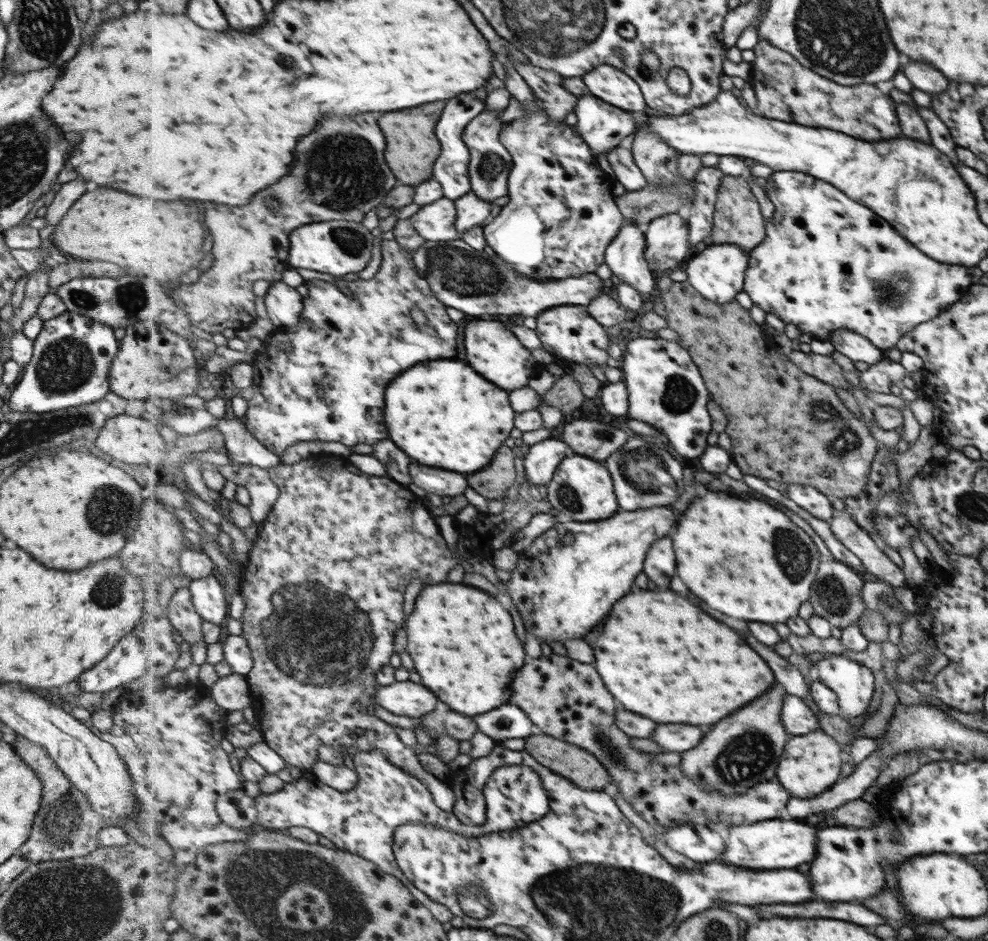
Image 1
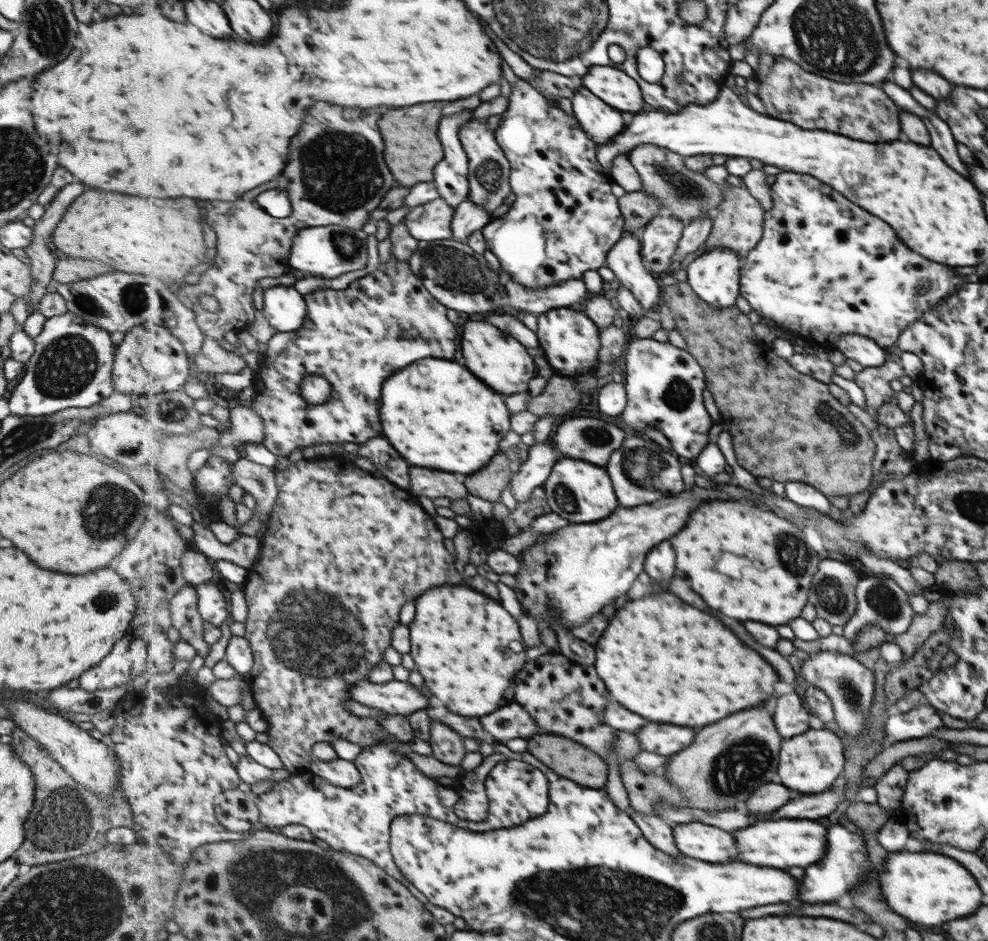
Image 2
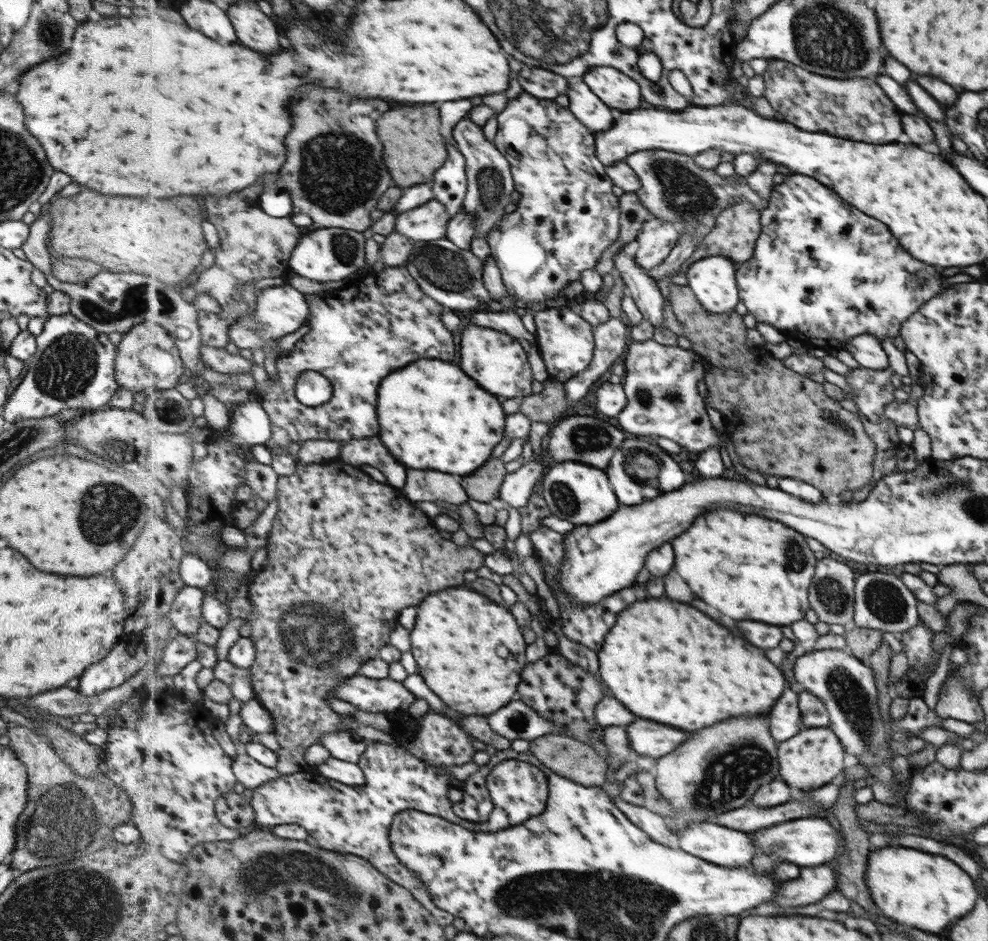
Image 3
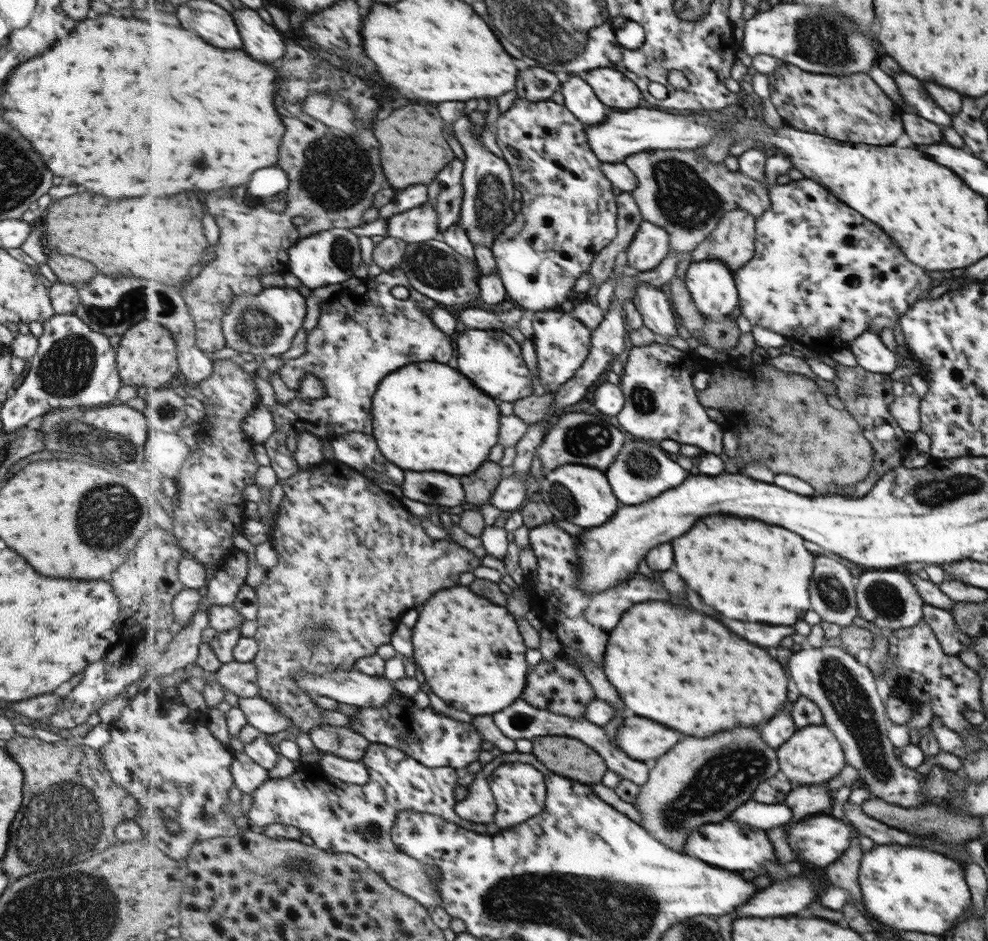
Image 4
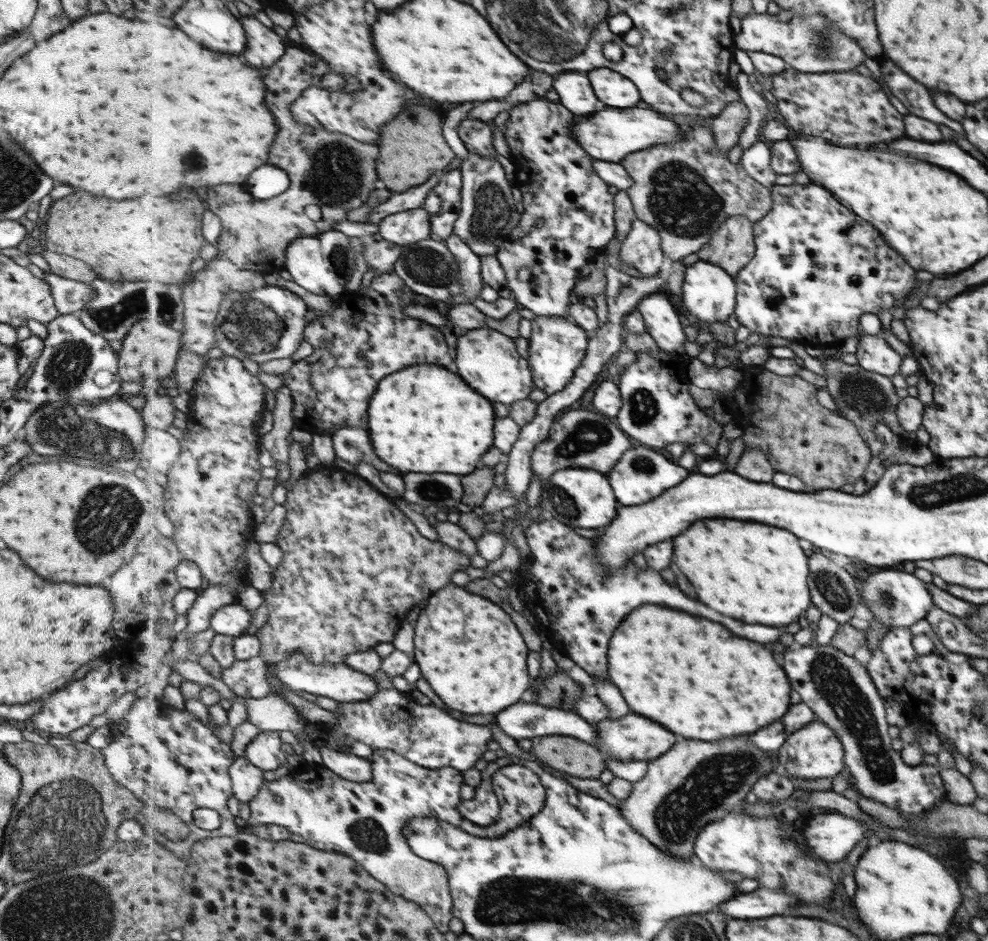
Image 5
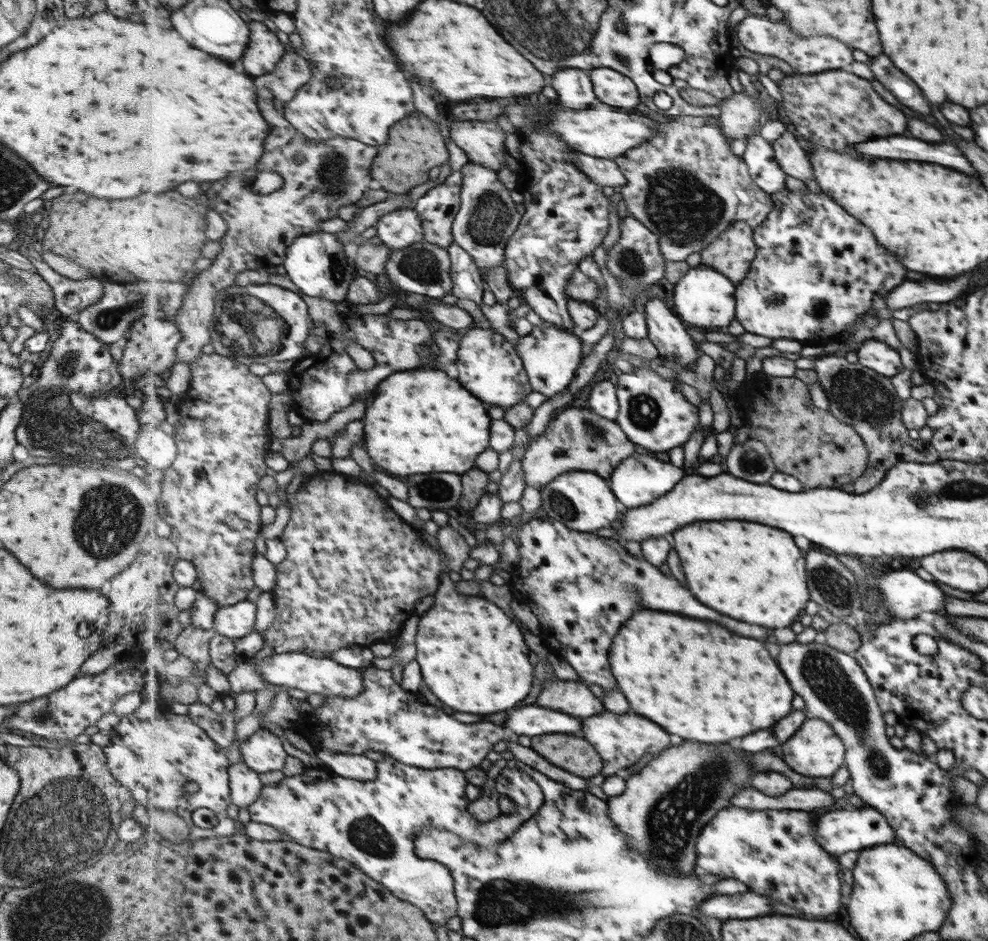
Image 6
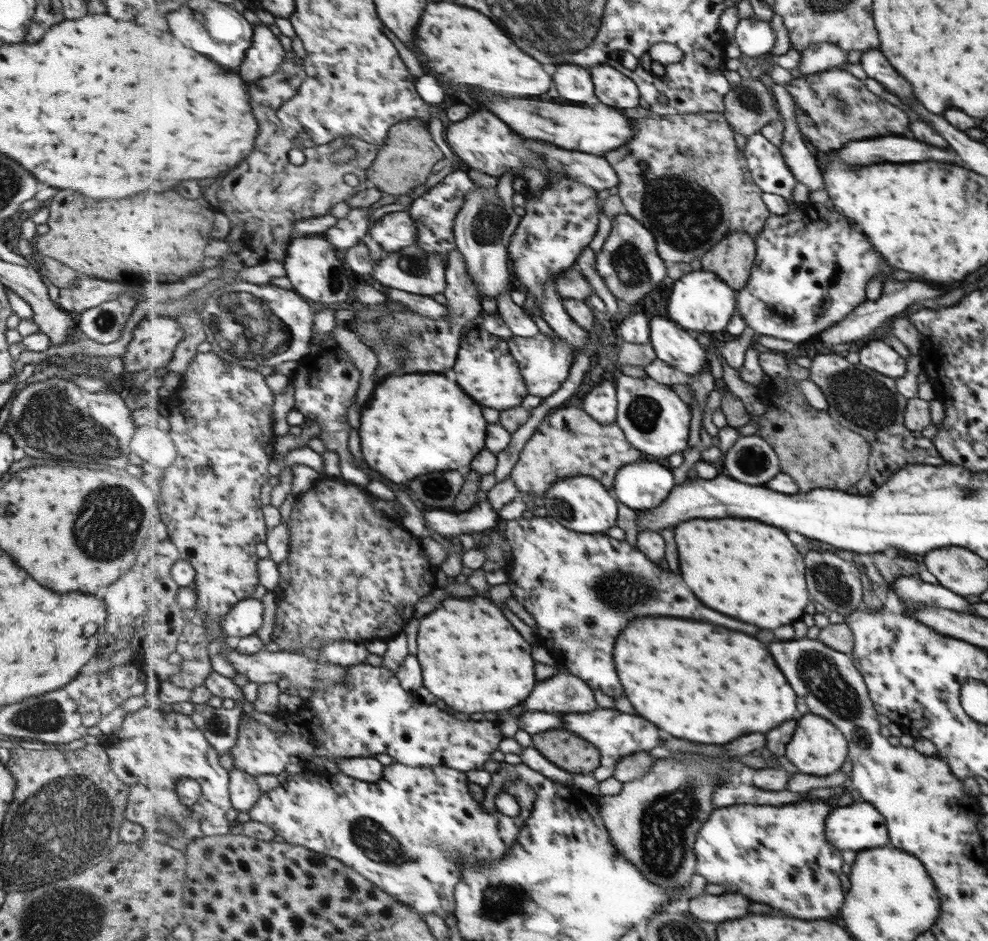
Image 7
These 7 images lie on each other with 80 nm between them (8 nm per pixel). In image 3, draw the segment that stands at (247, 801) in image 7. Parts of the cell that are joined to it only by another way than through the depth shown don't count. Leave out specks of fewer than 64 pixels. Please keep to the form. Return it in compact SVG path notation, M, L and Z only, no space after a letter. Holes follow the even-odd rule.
M247 753L236 755L234 773L238 777L239 783L245 788L253 790L282 776L277 769L261 764Z

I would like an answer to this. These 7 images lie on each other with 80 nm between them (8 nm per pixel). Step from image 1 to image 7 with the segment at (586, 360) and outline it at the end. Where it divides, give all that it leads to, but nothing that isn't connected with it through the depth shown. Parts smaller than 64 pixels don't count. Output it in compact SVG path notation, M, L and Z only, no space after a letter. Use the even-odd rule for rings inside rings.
M539 332L533 337L519 337L513 335L508 339L513 356L519 361L521 372L527 383L529 392L533 396L547 398L561 390L561 386L567 382L573 362L575 362L575 348L563 338L549 338L547 334Z

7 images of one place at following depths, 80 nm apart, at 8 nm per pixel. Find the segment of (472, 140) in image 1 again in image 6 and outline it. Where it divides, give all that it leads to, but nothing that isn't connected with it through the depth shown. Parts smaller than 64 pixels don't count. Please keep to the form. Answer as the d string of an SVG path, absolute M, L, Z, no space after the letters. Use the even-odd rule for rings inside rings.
M468 161L461 167L463 173L463 190L462 190L462 207L459 209L456 219L454 220L454 242L462 246L471 256L477 261L480 271L482 272L483 280L486 283L484 276L490 273L497 267L503 267L505 262L505 251L507 243L510 241L511 235L517 230L520 225L522 214L517 212L517 206L511 198L511 192L505 188L505 184L499 180L499 174L492 168L475 164Z

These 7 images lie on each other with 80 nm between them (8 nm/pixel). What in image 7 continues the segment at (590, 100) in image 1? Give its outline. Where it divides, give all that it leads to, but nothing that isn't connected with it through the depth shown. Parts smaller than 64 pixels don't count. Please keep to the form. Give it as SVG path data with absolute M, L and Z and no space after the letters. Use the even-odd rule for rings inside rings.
M563 64L563 66L559 66L559 70L553 76L555 76L555 88L559 90L559 94L565 100L569 100L567 104L579 106L595 96L593 78L583 66Z

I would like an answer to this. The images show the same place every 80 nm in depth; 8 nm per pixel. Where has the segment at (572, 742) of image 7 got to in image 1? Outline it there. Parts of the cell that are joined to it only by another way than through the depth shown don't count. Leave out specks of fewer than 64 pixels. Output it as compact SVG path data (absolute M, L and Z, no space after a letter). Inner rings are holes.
M543 732L535 734L525 739L525 750L531 753L543 766L551 768L553 772L559 772L561 776L567 776L581 788L591 788L595 790L603 790L607 784L613 782L610 772L606 769L606 765L602 763L594 755L586 749L580 749L579 745L559 740L554 736L549 736Z

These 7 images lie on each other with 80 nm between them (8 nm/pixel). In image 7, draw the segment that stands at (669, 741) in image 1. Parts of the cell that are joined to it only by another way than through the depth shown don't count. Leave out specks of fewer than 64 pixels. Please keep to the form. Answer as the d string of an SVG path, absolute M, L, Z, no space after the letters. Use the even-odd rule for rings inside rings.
M599 708L591 712L565 712L559 713L559 715L564 718L563 729L570 730L585 740L591 741L602 753L601 766L591 773L599 784L614 776L619 761L626 756L663 746L661 730L653 722L649 722L649 720L645 720L641 716L621 714L615 708Z

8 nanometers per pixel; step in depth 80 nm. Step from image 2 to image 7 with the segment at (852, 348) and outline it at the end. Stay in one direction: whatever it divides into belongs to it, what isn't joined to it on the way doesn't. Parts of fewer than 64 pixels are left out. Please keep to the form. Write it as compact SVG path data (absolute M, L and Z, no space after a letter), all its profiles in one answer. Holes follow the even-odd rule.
M867 339L857 351L859 363L883 376L896 379L905 374L905 361L882 340Z

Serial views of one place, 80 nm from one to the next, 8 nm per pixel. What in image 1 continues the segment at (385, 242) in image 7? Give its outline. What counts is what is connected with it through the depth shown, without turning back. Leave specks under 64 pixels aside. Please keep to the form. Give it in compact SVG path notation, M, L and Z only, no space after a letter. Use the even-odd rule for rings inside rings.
M443 197L433 204L421 207L421 210L411 218L413 226L428 241L449 241L461 238L456 220L458 209L456 202Z

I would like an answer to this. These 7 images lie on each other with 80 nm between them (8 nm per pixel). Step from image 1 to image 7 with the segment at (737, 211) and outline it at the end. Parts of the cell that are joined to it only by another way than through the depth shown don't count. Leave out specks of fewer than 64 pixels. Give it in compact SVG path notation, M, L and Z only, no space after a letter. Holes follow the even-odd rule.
M735 231L701 257L706 271L715 272L737 292L750 282L758 254L755 238L748 232Z

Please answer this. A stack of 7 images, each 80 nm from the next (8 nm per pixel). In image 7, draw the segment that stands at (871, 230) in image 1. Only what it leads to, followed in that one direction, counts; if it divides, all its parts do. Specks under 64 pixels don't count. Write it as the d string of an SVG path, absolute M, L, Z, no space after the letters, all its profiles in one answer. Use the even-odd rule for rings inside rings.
M788 199L790 211L784 215L772 214L756 238L758 254L747 286L738 291L738 310L758 336L805 342L817 337L833 324L841 323L855 307L866 301L865 284L879 278L882 285L895 268L889 268L879 252L867 242L859 228L849 224L843 213L827 203L795 202Z

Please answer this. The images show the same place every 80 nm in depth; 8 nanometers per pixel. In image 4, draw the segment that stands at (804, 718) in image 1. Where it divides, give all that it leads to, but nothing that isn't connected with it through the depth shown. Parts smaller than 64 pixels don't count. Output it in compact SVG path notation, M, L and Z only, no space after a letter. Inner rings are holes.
M791 692L791 696L789 696L785 703L785 708L783 708L783 712L779 712L779 716L775 716L775 718L763 728L763 738L771 744L771 747L777 750L799 729L793 718L794 704L798 701L798 698L797 694Z

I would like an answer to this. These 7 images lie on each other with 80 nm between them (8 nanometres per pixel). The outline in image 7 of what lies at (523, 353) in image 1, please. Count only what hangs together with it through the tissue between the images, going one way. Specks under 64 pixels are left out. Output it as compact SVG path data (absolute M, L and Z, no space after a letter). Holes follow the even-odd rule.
M477 325L467 331L458 356L459 364L455 366L457 382L469 396L479 400L479 404L509 411L510 408L521 405L530 394L519 361L513 356L508 340L493 336Z

